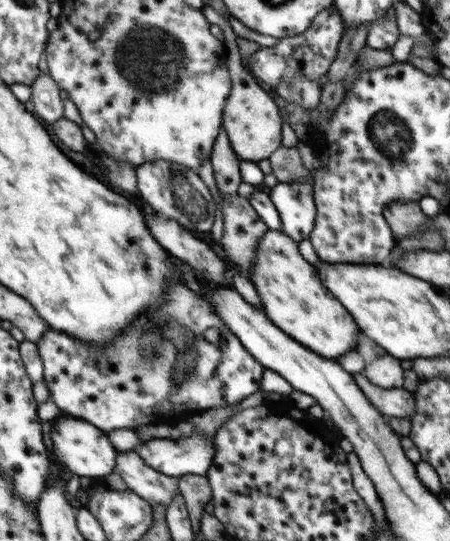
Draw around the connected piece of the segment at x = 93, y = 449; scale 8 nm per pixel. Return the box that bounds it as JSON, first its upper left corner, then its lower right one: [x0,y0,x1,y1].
[48,413,118,477]

